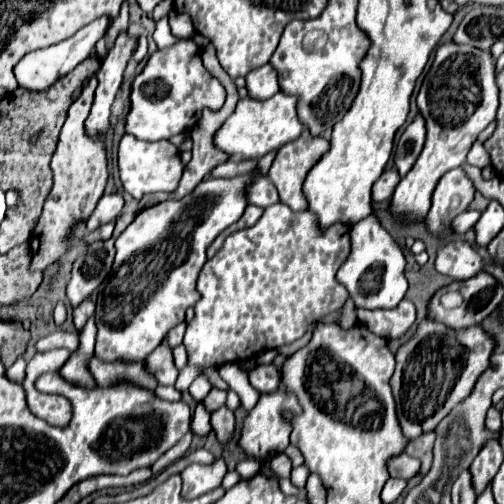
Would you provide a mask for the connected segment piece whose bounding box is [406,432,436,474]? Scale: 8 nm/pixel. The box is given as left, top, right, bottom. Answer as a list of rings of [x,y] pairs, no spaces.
[[[426,432],[426,434],[422,434],[422,436],[414,438],[414,440],[410,440],[410,444],[408,444],[408,448],[406,448],[406,454],[420,458],[420,462],[422,462],[420,474],[428,472],[430,466],[432,466],[434,440],[436,440],[436,432]]]

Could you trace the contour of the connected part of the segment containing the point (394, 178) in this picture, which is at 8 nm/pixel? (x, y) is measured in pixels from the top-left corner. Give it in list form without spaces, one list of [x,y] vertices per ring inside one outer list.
[[[386,170],[386,172],[376,180],[376,184],[372,186],[372,200],[374,200],[374,202],[390,200],[398,182],[400,182],[398,172],[396,172],[396,170]]]

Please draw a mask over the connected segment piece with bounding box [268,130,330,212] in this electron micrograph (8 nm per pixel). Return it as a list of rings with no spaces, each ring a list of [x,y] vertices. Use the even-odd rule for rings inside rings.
[[[304,130],[298,140],[288,142],[278,150],[276,160],[268,172],[268,178],[276,186],[280,202],[284,202],[296,212],[308,208],[302,184],[306,174],[328,152],[328,148],[330,148],[328,140],[314,138],[310,136],[308,130]]]

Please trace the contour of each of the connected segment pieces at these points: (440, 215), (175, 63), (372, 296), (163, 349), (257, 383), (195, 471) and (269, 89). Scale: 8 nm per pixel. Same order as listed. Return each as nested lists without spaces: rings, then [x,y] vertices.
[[[462,168],[446,172],[440,178],[432,196],[432,208],[426,216],[428,230],[440,236],[452,234],[450,220],[468,208],[474,192],[474,184]]]
[[[178,40],[148,58],[142,74],[138,74],[132,84],[130,100],[132,110],[126,118],[126,132],[140,140],[154,142],[192,130],[204,108],[212,112],[220,110],[226,100],[226,90],[220,80],[204,68],[200,46],[196,46],[194,40]]]
[[[370,214],[368,218],[352,226],[352,252],[348,260],[336,274],[336,280],[348,290],[356,308],[376,310],[376,308],[396,308],[408,290],[404,278],[404,254],[394,238],[380,226],[378,218]]]
[[[162,342],[148,358],[146,358],[146,368],[158,378],[158,384],[166,384],[172,386],[176,382],[178,376],[178,368],[174,366],[172,360],[172,348]]]
[[[260,364],[250,374],[250,384],[258,392],[274,392],[280,386],[280,368],[274,364]]]
[[[216,458],[212,464],[202,466],[202,464],[192,464],[182,472],[182,492],[184,498],[196,498],[202,496],[204,492],[210,492],[222,484],[222,478],[226,474],[226,464],[222,458]]]
[[[264,64],[260,68],[254,68],[246,76],[246,88],[252,98],[270,98],[276,92],[280,92],[278,86],[278,74],[272,68],[272,64]]]

